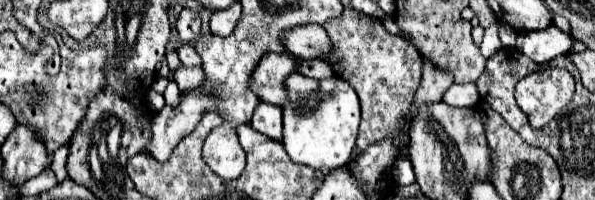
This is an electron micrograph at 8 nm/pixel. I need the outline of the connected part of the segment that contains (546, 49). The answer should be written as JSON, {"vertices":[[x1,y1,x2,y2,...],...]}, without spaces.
{"vertices":[[548,26,544,30,520,32,516,48,524,56,532,58,532,62,546,64,560,54,568,54,572,50,572,38,564,34,560,28]]}

